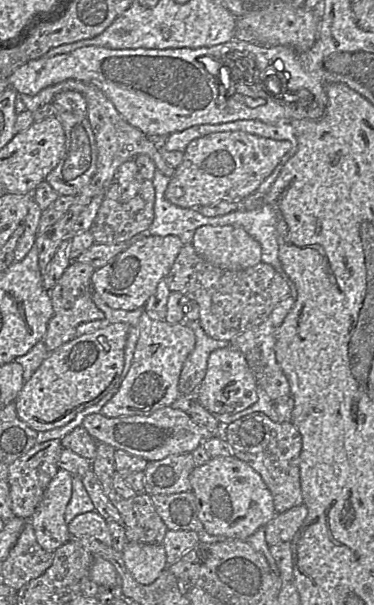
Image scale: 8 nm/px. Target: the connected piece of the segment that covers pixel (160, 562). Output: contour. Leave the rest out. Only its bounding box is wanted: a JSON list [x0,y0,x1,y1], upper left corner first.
[121,543,168,585]

